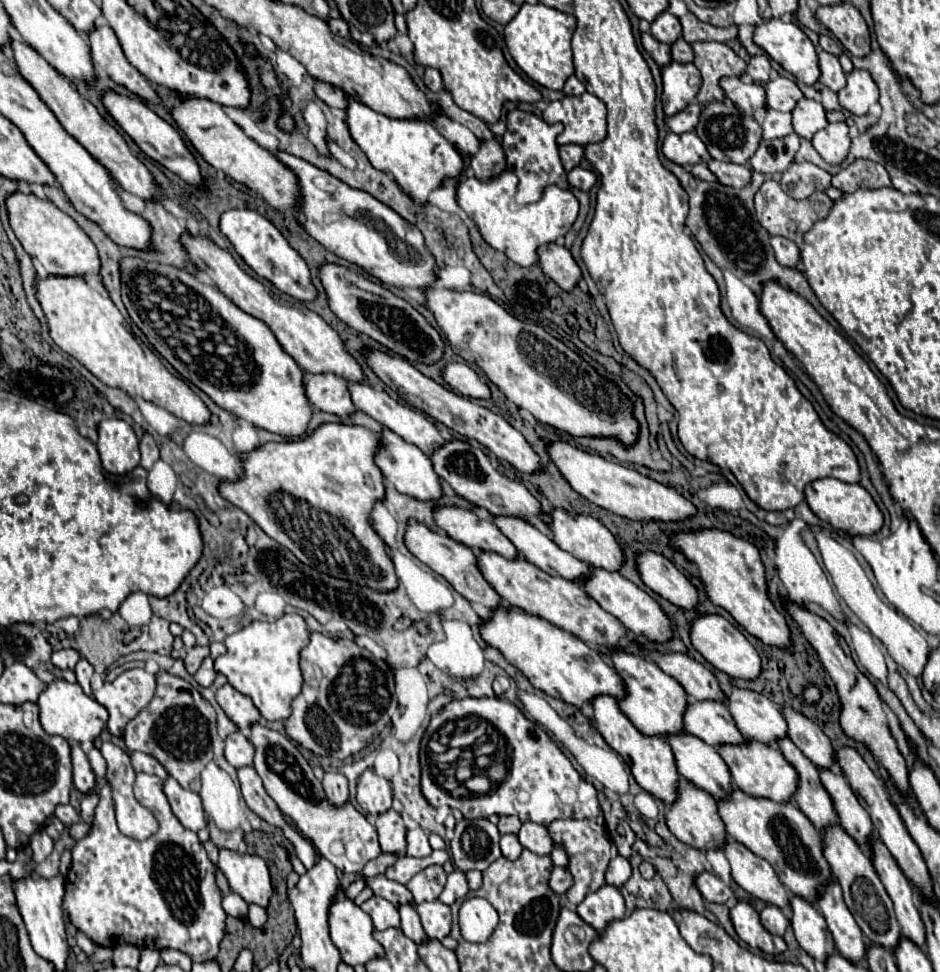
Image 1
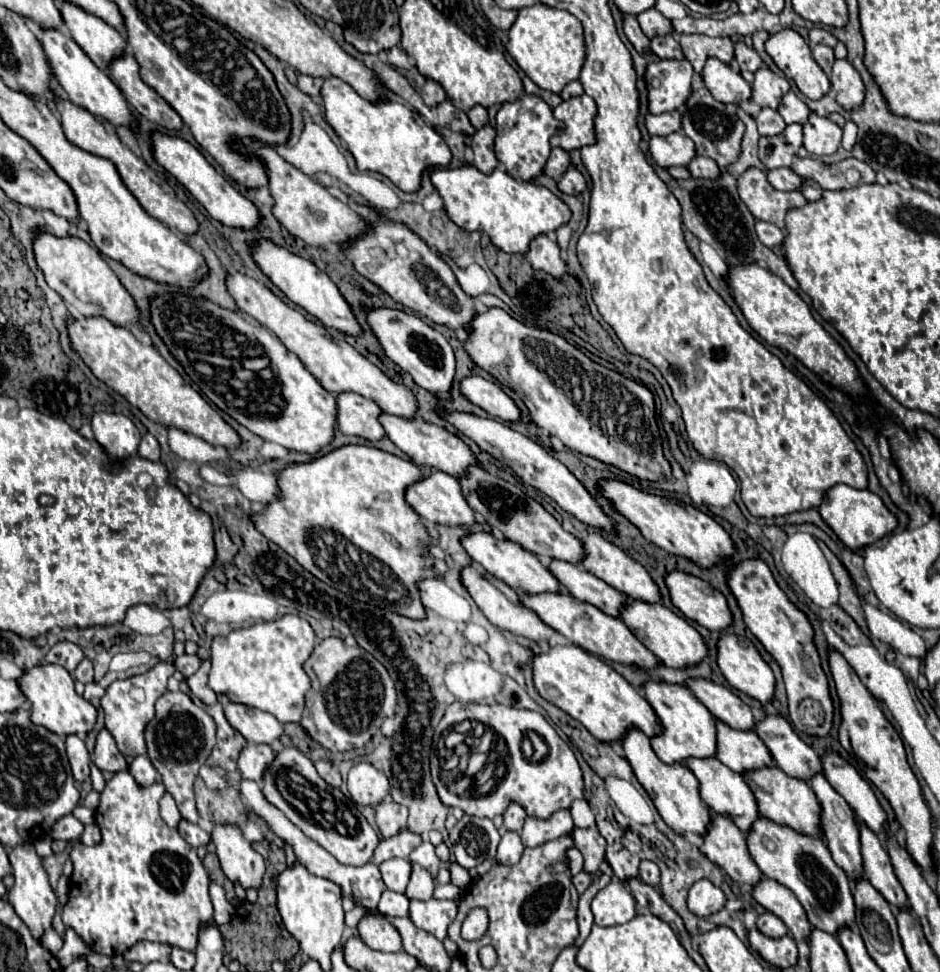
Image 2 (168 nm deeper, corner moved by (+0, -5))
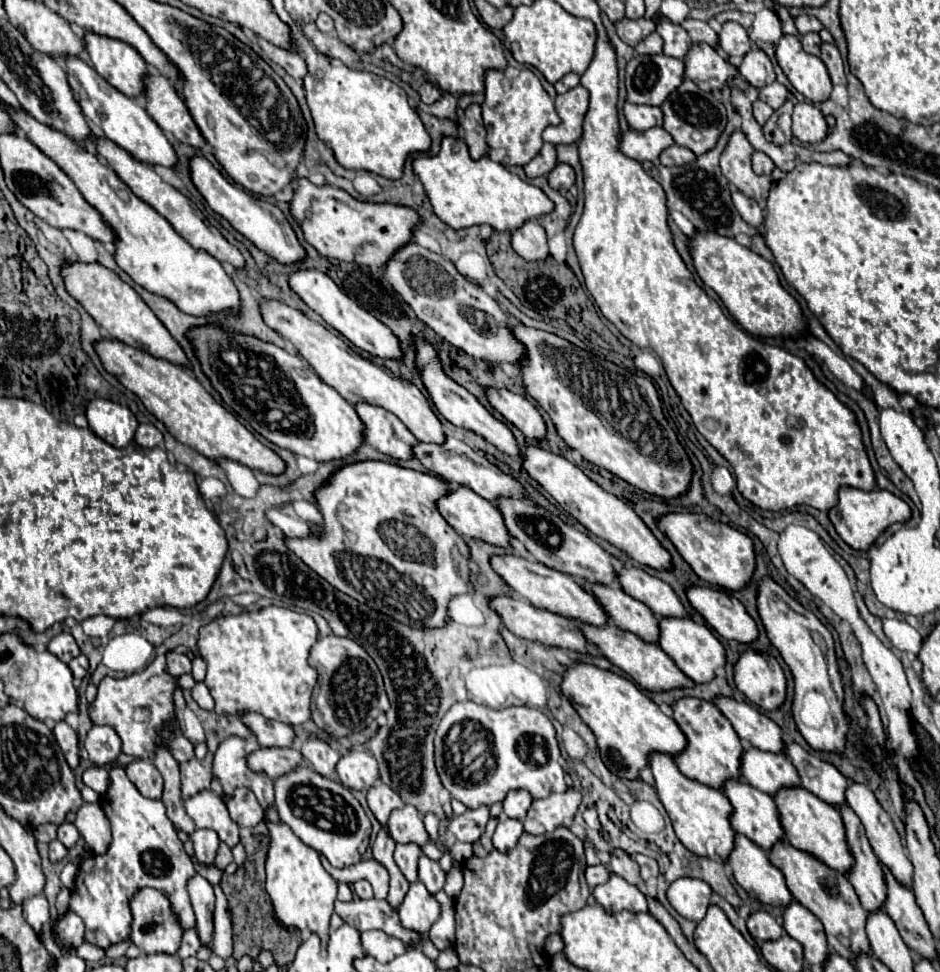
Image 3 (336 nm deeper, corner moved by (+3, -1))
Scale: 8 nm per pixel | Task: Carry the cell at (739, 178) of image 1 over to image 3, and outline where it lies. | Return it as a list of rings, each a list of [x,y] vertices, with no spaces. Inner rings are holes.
[[[676,144],[668,146],[668,148],[662,150],[660,156],[658,156],[660,164],[664,164],[664,166],[684,166],[684,164],[692,162],[694,158],[696,158],[696,156],[694,156],[692,150],[686,150],[686,148],[676,146]]]

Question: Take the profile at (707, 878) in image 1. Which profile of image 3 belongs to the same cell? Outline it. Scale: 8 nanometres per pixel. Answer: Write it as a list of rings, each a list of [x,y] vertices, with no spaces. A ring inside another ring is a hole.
[[[678,878],[668,890],[666,898],[674,906],[674,910],[692,922],[700,922],[708,910],[712,888],[698,878]]]

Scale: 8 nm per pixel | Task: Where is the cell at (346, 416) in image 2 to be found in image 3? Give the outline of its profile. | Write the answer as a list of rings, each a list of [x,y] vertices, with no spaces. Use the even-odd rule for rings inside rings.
[[[362,402],[356,404],[356,412],[366,426],[364,436],[370,446],[400,462],[414,458],[412,448],[418,444],[418,440],[394,414],[384,408]]]

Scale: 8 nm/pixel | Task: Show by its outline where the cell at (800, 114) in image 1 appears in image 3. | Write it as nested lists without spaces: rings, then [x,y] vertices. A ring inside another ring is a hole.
[[[772,82],[772,84],[760,88],[760,96],[758,96],[758,98],[760,98],[762,102],[770,104],[774,110],[778,110],[778,106],[782,106],[782,102],[786,102],[788,90],[786,90],[780,82]]]

